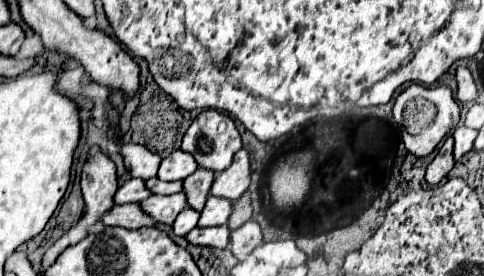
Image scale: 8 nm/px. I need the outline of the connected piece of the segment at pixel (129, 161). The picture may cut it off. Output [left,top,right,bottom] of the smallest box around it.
[119,142,161,180]

